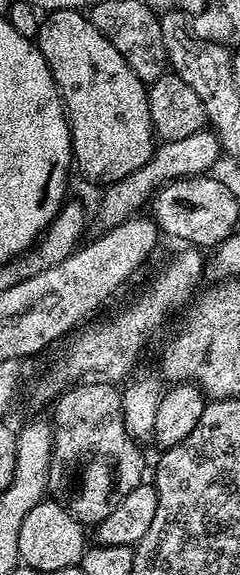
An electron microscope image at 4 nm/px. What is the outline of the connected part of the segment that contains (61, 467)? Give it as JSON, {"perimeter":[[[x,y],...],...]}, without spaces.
{"perimeter":[[[82,382],[78,385],[68,387],[66,391],[62,392],[62,394],[54,400],[54,403],[54,435],[52,437],[52,457],[49,461],[47,485],[50,498],[61,504],[61,506],[63,506],[63,508],[79,523],[84,525],[98,525],[101,521],[105,521],[105,517],[109,517],[109,513],[113,513],[113,509],[117,509],[117,505],[121,505],[121,501],[125,497],[125,493],[132,491],[137,484],[144,482],[145,479],[145,475],[143,475],[143,455],[139,452],[140,444],[136,442],[136,440],[132,439],[131,434],[127,432],[127,426],[123,420],[123,396],[118,386],[109,383]]]}

